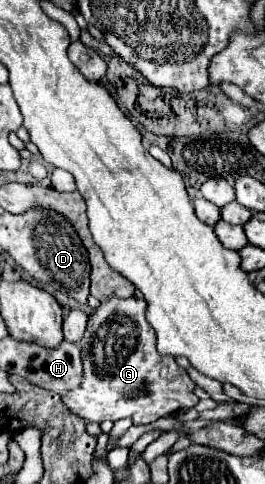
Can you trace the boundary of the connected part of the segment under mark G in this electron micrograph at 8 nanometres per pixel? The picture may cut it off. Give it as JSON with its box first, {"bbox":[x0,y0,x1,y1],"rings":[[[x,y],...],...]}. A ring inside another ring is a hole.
{"bbox":[62,296,194,424],"rings":[[[110,296],[100,302],[94,314],[90,314],[86,332],[78,342],[84,364],[82,382],[78,388],[70,390],[70,394],[62,396],[62,400],[74,414],[92,422],[102,422],[102,420],[116,422],[128,416],[134,420],[134,424],[150,424],[166,414],[194,406],[194,382],[190,380],[186,370],[182,370],[176,364],[174,358],[158,354],[154,342],[154,328],[146,322],[144,312],[146,312],[146,302],[140,296],[132,298]]]}

